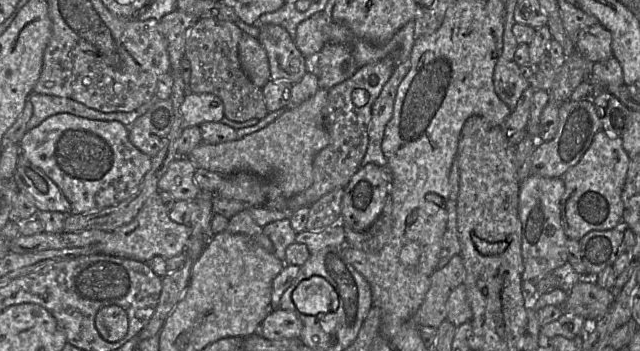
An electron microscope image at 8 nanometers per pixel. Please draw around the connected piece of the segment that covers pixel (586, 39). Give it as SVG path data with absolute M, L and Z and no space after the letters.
M601 24L581 30L575 43L576 50L591 62L604 61L611 58L612 35Z

